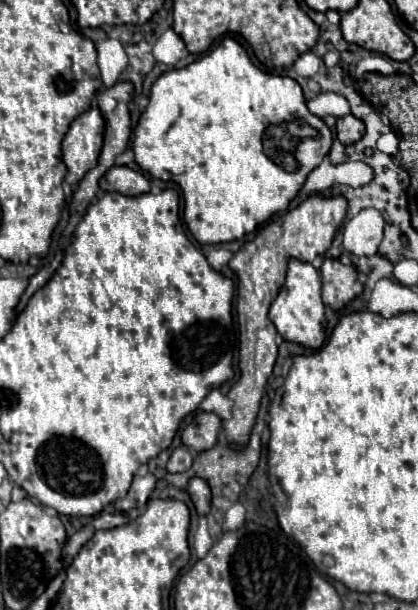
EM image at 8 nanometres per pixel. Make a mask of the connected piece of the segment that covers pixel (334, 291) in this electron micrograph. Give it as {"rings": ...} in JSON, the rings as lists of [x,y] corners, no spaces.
{"rings":[[[325,258],[319,272],[323,280],[323,302],[333,310],[341,310],[349,300],[363,292],[363,284],[357,280],[357,268],[353,264]]]}

